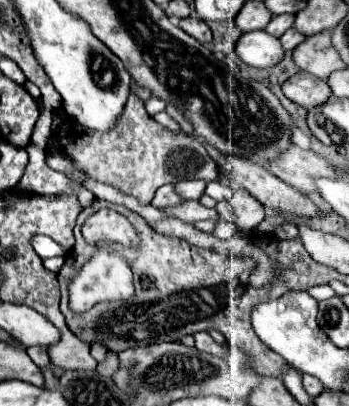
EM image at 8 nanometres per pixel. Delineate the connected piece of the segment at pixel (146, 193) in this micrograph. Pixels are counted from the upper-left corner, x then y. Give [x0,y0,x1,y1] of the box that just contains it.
[54,91,220,205]

